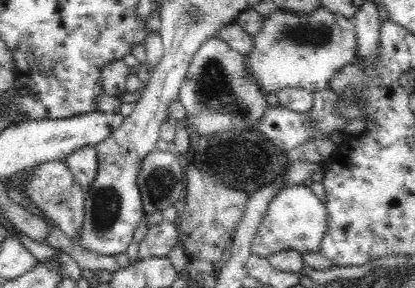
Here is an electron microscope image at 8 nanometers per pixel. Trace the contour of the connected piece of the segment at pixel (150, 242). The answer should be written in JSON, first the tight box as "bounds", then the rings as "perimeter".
{"bounds":[139,220,180,260],"perimeter":[[[163,220],[161,223],[148,227],[147,233],[139,243],[140,260],[151,257],[167,257],[172,248],[180,243],[178,223]]]}

